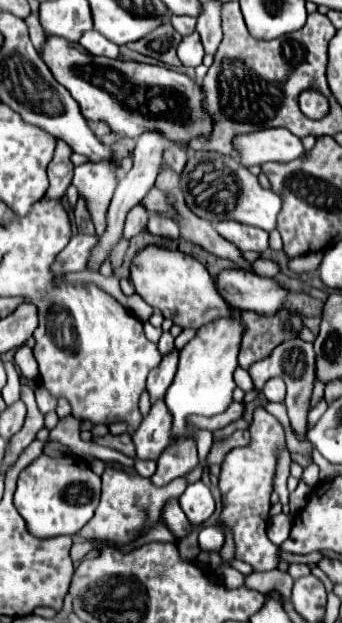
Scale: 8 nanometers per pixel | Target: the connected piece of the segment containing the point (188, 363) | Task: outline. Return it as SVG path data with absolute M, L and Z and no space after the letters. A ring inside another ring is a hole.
M230 307L232 315L224 319L214 319L200 327L192 341L180 349L180 363L172 385L166 391L166 405L174 415L174 433L180 437L192 437L198 429L186 431L186 417L188 415L204 415L214 417L228 409L232 403L232 391L236 387L232 375L238 367L238 351L240 341L244 335L244 323L240 319L242 311L238 307Z

